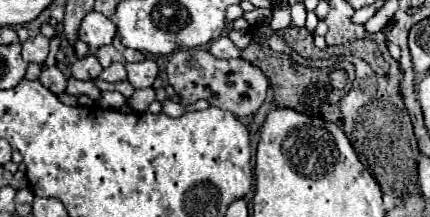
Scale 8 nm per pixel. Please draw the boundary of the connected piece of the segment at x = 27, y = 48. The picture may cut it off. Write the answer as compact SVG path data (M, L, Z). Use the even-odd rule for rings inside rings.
M42 34L34 36L34 38L28 38L24 44L22 44L22 58L26 62L44 62L46 56L48 56L48 44L50 40Z

